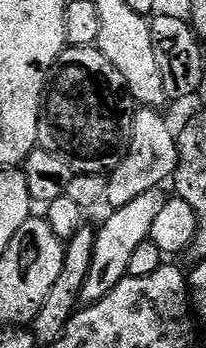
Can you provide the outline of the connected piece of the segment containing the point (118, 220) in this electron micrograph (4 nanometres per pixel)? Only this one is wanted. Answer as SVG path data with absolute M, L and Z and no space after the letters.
M162 188L145 191L145 195L137 195L133 203L125 203L125 207L111 209L108 212L107 222L101 227L98 226L95 236L93 263L89 263L89 275L85 275L82 295L84 302L101 300L113 291L113 287L117 287L117 283L121 283L123 277L127 276L129 259L133 256L133 251L137 251L141 243L148 241L157 215L161 215L161 209L169 200L168 194L163 192Z

